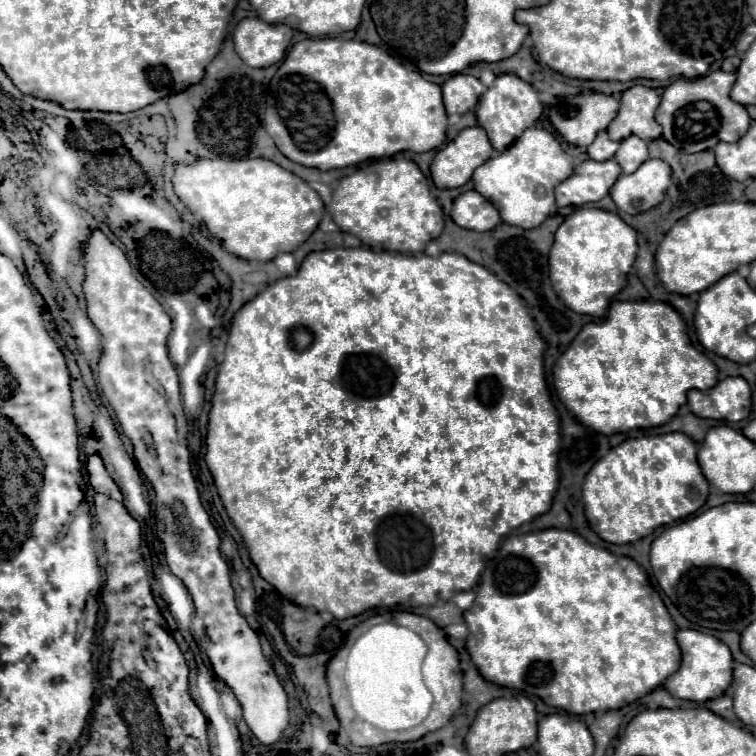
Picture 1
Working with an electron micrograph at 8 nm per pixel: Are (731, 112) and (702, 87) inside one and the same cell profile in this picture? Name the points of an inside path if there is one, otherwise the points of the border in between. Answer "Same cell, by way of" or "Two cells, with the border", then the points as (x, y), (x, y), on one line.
Same cell, by way of (715, 99)

